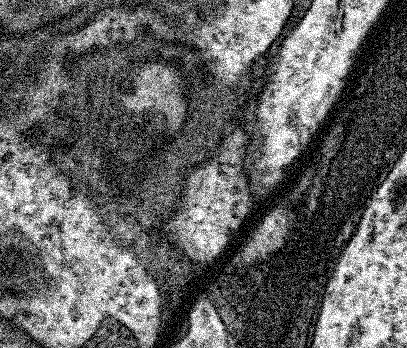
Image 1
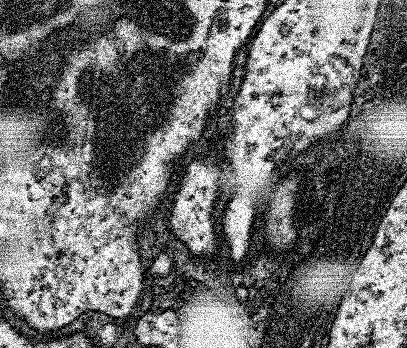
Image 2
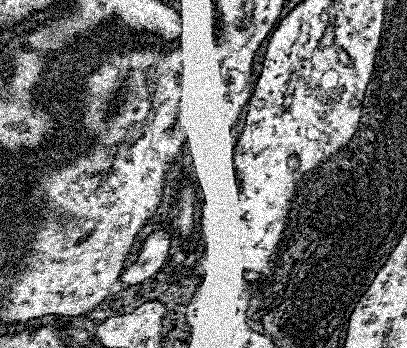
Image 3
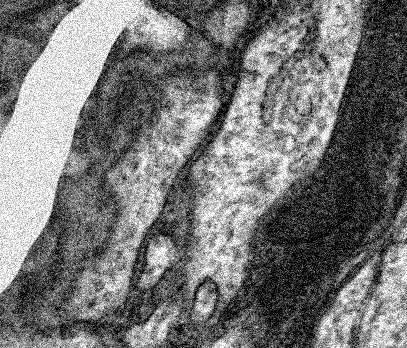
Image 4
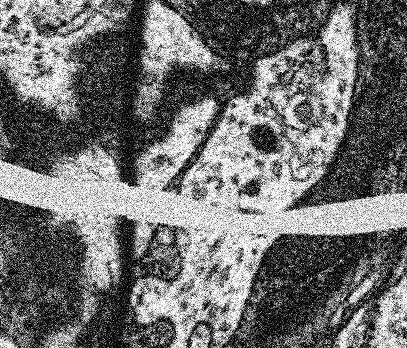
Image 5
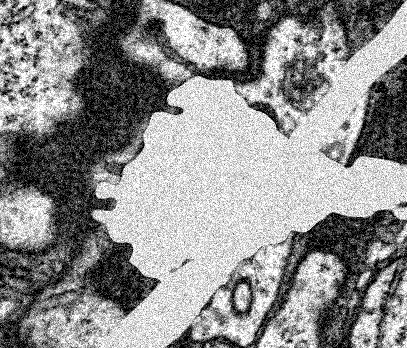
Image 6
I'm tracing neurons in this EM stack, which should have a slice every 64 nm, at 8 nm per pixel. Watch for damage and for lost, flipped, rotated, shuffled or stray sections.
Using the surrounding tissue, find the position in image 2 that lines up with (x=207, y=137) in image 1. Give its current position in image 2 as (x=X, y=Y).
(x=190, y=126)

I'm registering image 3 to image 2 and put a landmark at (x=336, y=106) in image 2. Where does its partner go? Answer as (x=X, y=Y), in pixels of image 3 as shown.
(x=345, y=106)

